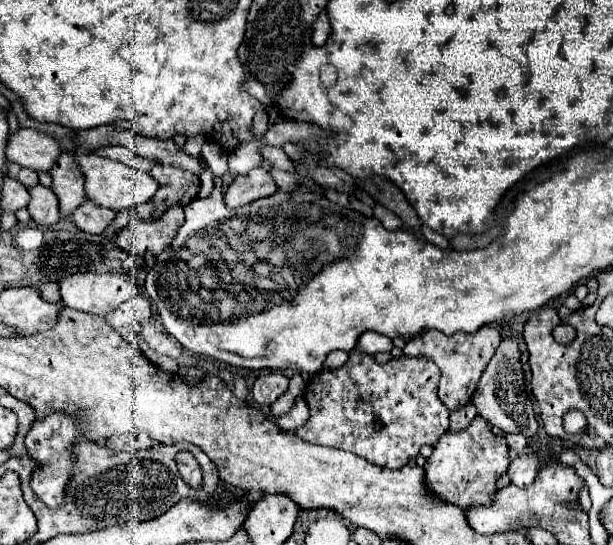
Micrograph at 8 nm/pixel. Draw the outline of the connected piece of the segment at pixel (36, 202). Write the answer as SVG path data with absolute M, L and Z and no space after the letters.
M35 185L29 189L31 193L31 201L27 205L27 211L31 215L31 219L41 225L41 227L49 227L53 223L57 223L59 217L59 203L55 193L49 187L43 185Z

